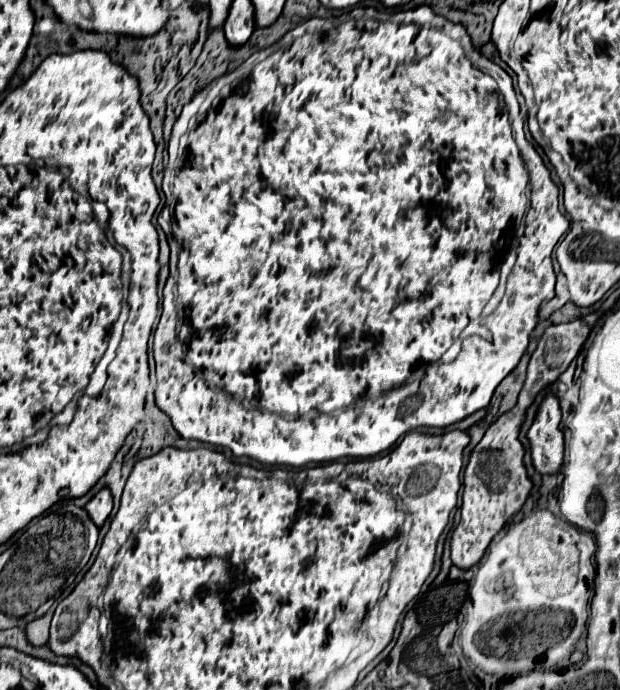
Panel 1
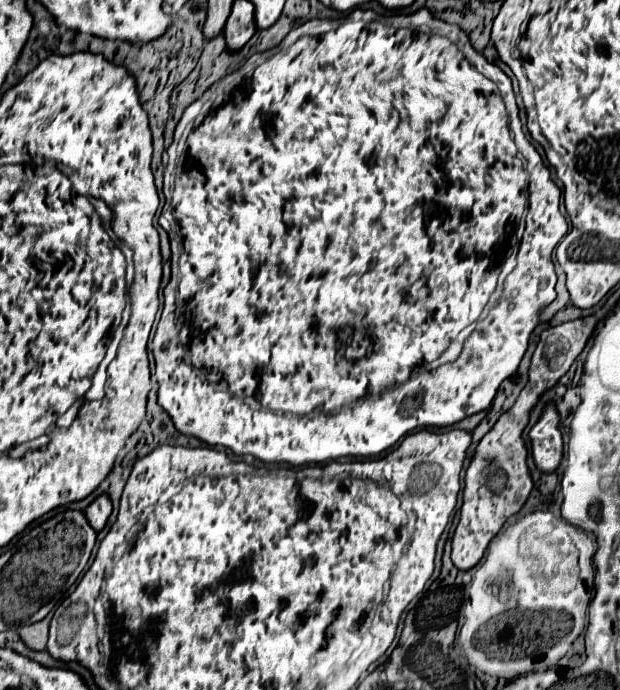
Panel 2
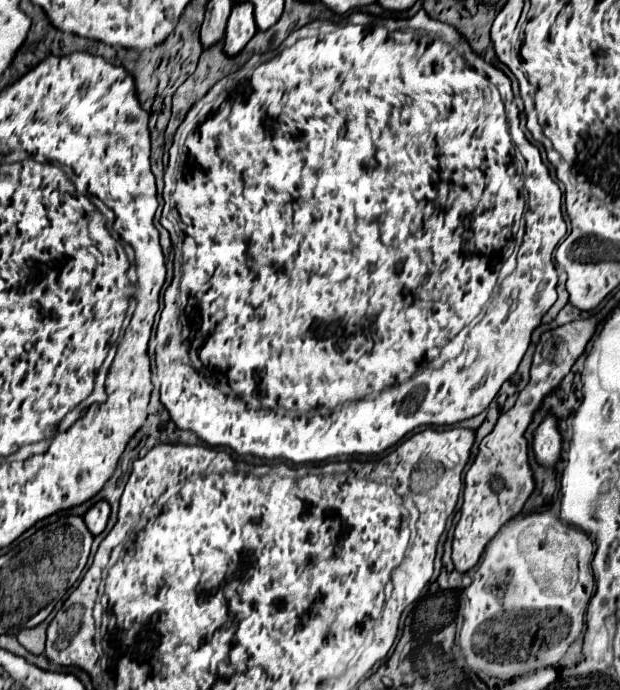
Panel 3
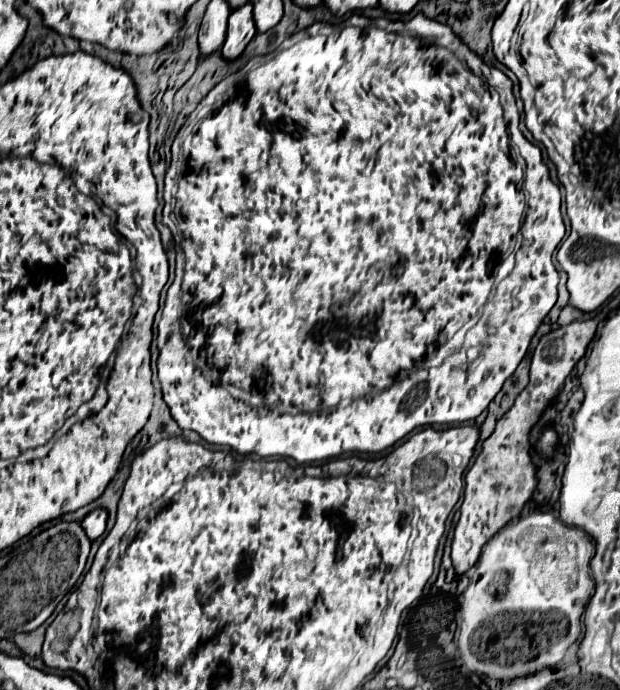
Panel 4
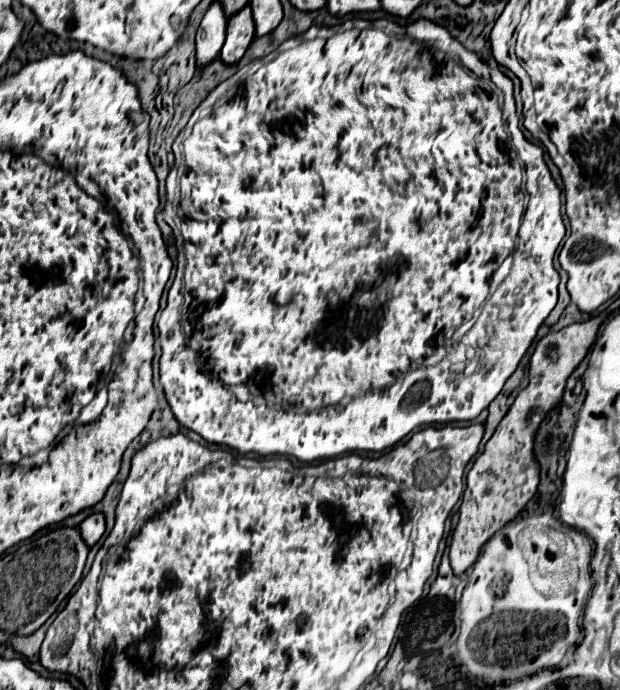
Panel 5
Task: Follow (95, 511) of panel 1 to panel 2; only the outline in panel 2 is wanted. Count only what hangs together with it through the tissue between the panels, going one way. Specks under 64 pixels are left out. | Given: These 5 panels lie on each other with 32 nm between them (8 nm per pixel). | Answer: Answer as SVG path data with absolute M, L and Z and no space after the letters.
M106 492L100 494L100 496L86 508L86 516L88 516L92 528L96 528L98 532L104 528L110 512L112 512L112 500L110 500L110 496L108 496Z

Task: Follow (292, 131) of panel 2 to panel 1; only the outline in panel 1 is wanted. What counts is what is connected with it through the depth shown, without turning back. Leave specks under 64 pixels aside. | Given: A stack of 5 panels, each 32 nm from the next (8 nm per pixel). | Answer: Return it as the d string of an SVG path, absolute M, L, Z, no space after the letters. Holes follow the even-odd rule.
M422 4L422 6L418 6L418 8L408 10L408 20L402 20L402 22L396 22L394 16L386 16L386 18L384 18L384 16L380 16L380 12L378 12L378 14L370 14L368 10L362 10L362 8L358 10L358 14L352 14L352 10L350 10L350 12L344 12L344 14L340 14L340 16L326 18L326 20L322 20L322 18L312 18L312 20L300 24L298 28L286 32L286 36L284 36L282 40L278 40L276 44L272 44L272 46L268 46L268 48L258 50L256 54L252 54L252 56L250 56L246 62L242 62L234 72L226 72L224 76L214 78L210 84L206 84L204 88L200 88L200 90L196 92L196 96L192 98L190 104L184 106L184 110L182 110L172 128L171 137L167 146L170 164L168 164L168 168L166 168L166 172L164 172L166 206L164 206L164 210L162 210L162 214L160 214L158 218L158 224L163 229L164 234L166 234L170 247L170 273L163 289L162 315L158 323L158 328L156 328L156 334L154 334L154 360L156 360L156 390L154 390L154 398L156 398L156 406L172 420L172 426L176 428L176 432L178 432L182 438L192 438L192 440L198 440L198 442L204 442L204 444L222 446L222 448L232 450L234 456L250 456L250 458L254 458L254 460L258 460L258 462L262 462L262 464L266 464L266 466L292 466L292 468L302 468L302 466L306 466L306 464L334 462L334 460L346 458L346 456L352 456L352 458L370 458L370 456L376 456L376 454L388 450L398 438L402 438L406 432L410 432L410 430L414 430L414 428L446 428L446 426L450 426L450 424L454 424L454 422L464 420L464 418L470 416L472 412L476 412L476 410L488 406L488 402L490 402L490 398L492 398L496 386L514 370L514 366L520 362L522 354L526 352L530 332L532 332L534 326L538 324L538 308L540 308L542 300L550 300L550 298L554 296L556 274L554 274L554 268L552 268L552 248L556 246L558 236L562 236L562 234L566 232L566 228L568 228L568 220L560 214L560 210L556 210L556 208L558 208L558 188L556 188L556 184L554 184L552 178L550 178L550 170L544 166L540 154L536 152L536 148L530 144L525 136L524 119L520 114L520 106L516 104L516 93L515 97L511 95L511 98L502 99L496 82L497 79L500 88L501 86L504 88L502 92L506 94L508 92L514 92L512 79L508 76L508 72L502 70L498 64L494 64L490 58L486 58L486 56L480 54L480 50L473 45L466 29L461 24L450 22L446 18L444 20L442 16L438 18L426 4ZM424 16L426 16L426 18L424 18ZM294 32L302 32L302 34L296 36L296 38L292 38L290 42L286 42L288 34L294 34ZM479 64L480 68L484 68L484 72L478 68ZM486 72L488 72L490 76L488 76ZM254 86L256 86L256 90L254 90ZM212 90L220 90L220 92L212 92ZM208 92L210 92L210 94L208 94ZM206 96L212 96L212 106L206 110L206 114L204 114L204 118L198 122L198 126L190 128L190 132L188 132L189 129L186 128L188 128L192 116L198 112L196 108L200 107L200 104L204 102ZM264 96L266 96L266 102L264 102ZM254 98L256 98L256 100L254 100ZM506 103L515 103L516 106L507 107ZM186 132L188 132L186 142L180 144L180 140L182 140L182 136L184 136ZM524 162L526 162L526 168L528 168L528 170L524 168ZM216 200L222 200L222 204L216 204ZM192 202L196 202L196 204L192 204ZM198 202L200 202L200 204L198 204ZM210 202L212 202L212 204L210 204ZM178 234L180 234L180 236L178 236ZM196 234L198 234L198 236L196 236ZM176 242L178 242L178 244L176 244ZM178 246L180 246L180 254L178 254ZM517 247L518 260L516 260ZM507 278L508 284L506 284ZM505 285L506 294L504 294ZM175 290L176 294L178 294L178 296L176 296L176 304ZM503 296L504 298L502 298ZM495 308L496 310L494 310ZM491 312L492 314L490 314ZM489 314L488 322L486 322L486 324L488 324L487 329L483 324L483 318ZM164 324L166 324L166 326L164 326ZM477 333L488 338L488 340L478 335L471 336ZM442 354L444 354L444 363L450 363L455 358L456 360L454 360L452 364L440 364L440 366L436 366L436 360L440 360ZM476 356L478 356L478 358L476 358ZM188 360L190 360L190 364L188 364ZM402 388L406 388L406 390L402 390ZM264 406L266 406L266 410L264 410ZM400 408L402 408L402 412L400 412Z

